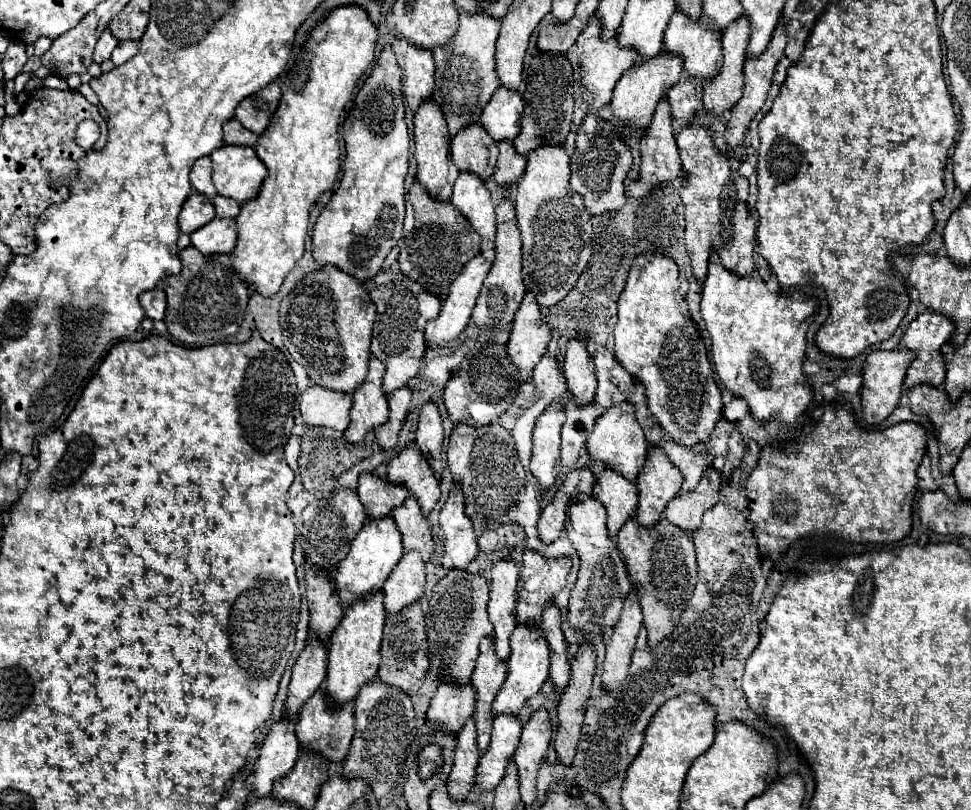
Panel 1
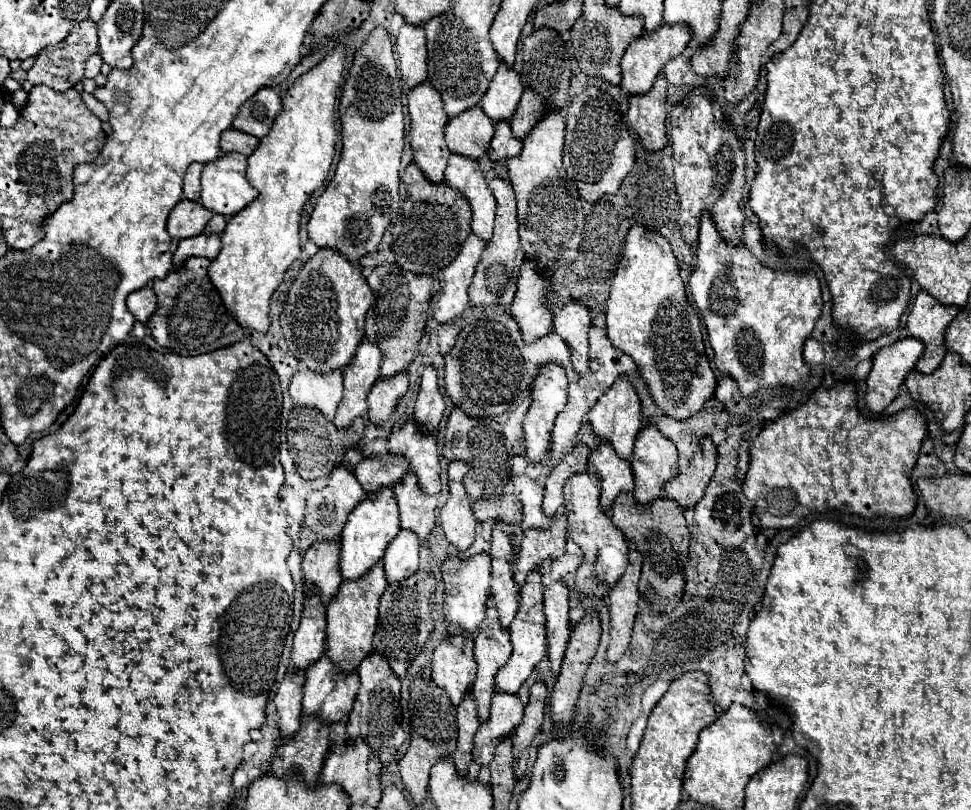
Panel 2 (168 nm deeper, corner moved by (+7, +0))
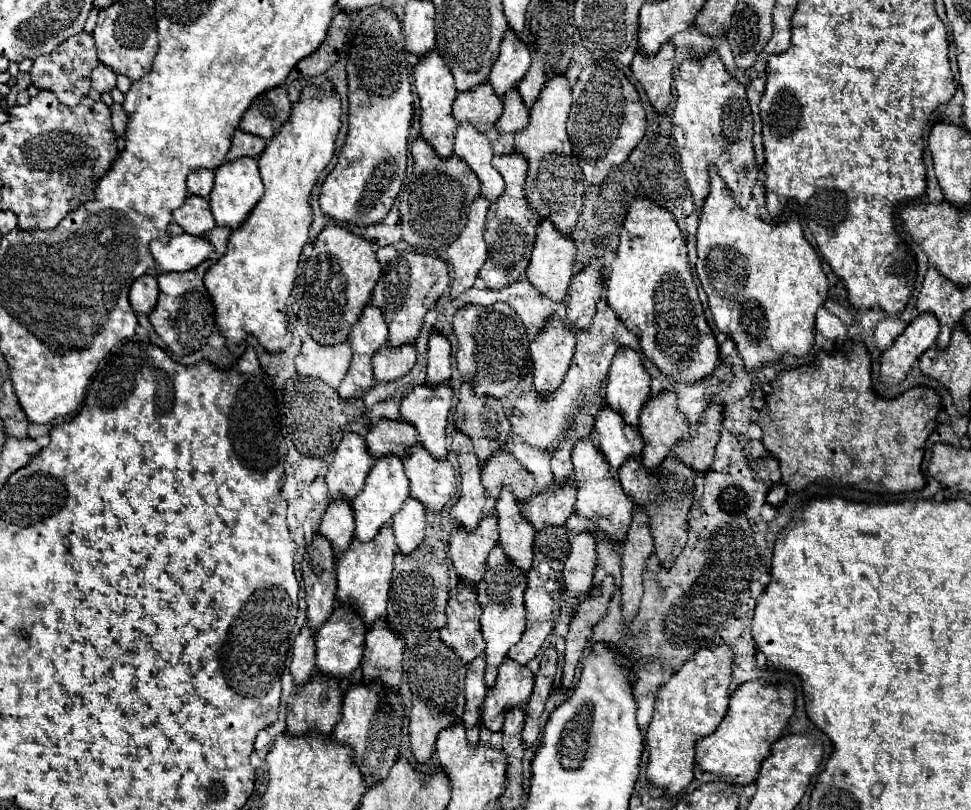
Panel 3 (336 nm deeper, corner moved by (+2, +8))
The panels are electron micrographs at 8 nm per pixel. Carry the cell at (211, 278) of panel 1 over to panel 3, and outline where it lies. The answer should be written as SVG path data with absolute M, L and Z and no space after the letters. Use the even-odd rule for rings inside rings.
M204 260L200 266L196 266L194 270L188 270L188 272L158 274L160 296L158 296L156 308L148 316L150 324L154 326L154 330L158 332L158 336L162 338L162 342L166 344L168 350L174 356L186 356L186 354L194 352L194 362L202 360L202 358L212 360L212 356L216 352L212 346L208 346L208 336L218 332L218 326L214 320L216 318L214 302L204 286L204 274L210 266L212 266L212 260ZM186 314L188 314L188 332L186 332Z

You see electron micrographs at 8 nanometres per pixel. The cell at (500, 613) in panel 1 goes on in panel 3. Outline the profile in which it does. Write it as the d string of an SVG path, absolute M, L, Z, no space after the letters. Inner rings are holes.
M502 488L496 500L496 512L498 512L500 548L516 568L528 572L532 568L534 532L532 526L526 524L526 520L522 520L518 502L512 496L510 488Z

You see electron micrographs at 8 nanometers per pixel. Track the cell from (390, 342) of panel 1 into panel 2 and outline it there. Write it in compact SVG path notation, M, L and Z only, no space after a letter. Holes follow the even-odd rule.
M379 264L367 276L367 284L371 286L375 300L367 312L365 336L375 340L381 348L381 376L405 372L417 356L417 344L421 340L429 316L429 302L433 294L440 290L440 282L432 276L419 276L415 272L407 272L397 264Z

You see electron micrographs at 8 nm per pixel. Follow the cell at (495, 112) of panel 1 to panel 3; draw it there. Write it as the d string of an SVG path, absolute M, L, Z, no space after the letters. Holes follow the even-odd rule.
M506 30L500 46L500 56L492 66L492 72L488 78L496 96L502 98L506 92L516 88L518 82L528 72L528 68L530 68L530 52L526 44L522 44L520 38L514 36L514 32Z

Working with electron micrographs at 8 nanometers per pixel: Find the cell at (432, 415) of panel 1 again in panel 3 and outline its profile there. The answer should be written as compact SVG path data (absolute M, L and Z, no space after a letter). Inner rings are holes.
M432 334L428 340L428 386L444 384L450 380L450 342L442 334Z

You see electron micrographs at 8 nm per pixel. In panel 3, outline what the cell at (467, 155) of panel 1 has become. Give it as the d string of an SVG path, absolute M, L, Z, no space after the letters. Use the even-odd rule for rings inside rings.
M480 84L480 88L456 96L452 116L458 124L468 122L480 132L488 132L502 116L502 100L494 96L490 84Z

